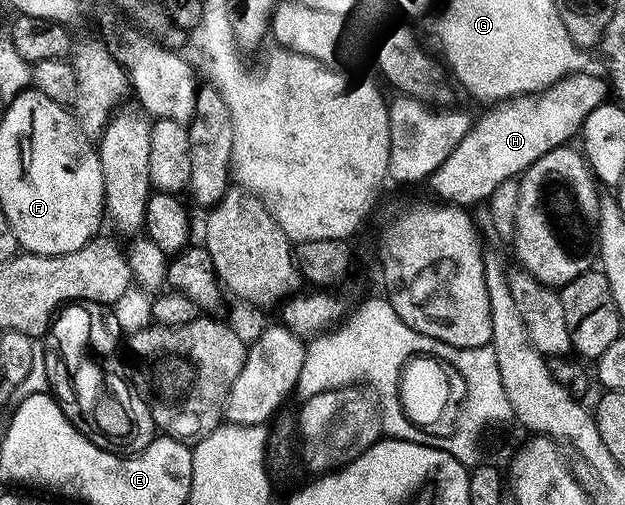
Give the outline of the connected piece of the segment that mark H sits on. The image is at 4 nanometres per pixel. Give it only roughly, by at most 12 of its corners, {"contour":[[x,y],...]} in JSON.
{"contour":[[590,70],[501,101],[428,177],[482,204],[607,100]]}

